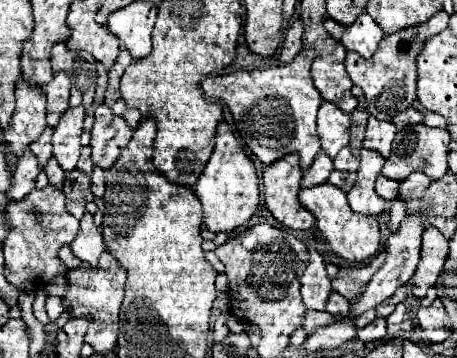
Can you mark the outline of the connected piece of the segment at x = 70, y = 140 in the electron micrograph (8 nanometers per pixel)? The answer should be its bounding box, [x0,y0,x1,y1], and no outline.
[52,107,84,171]

